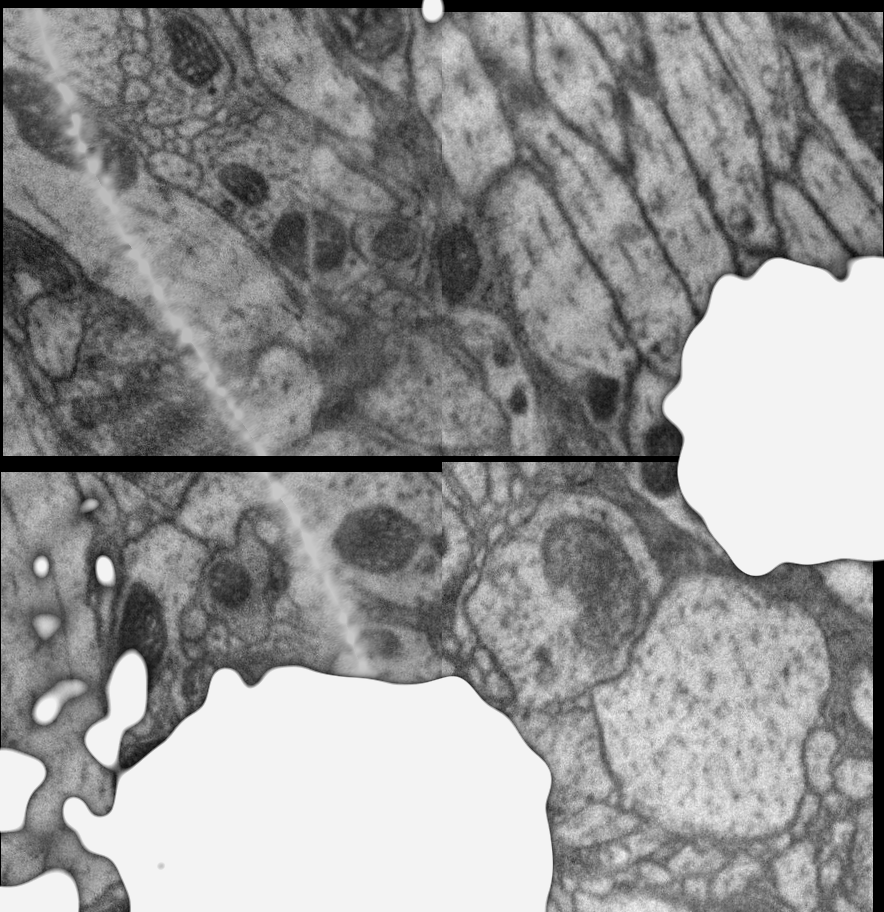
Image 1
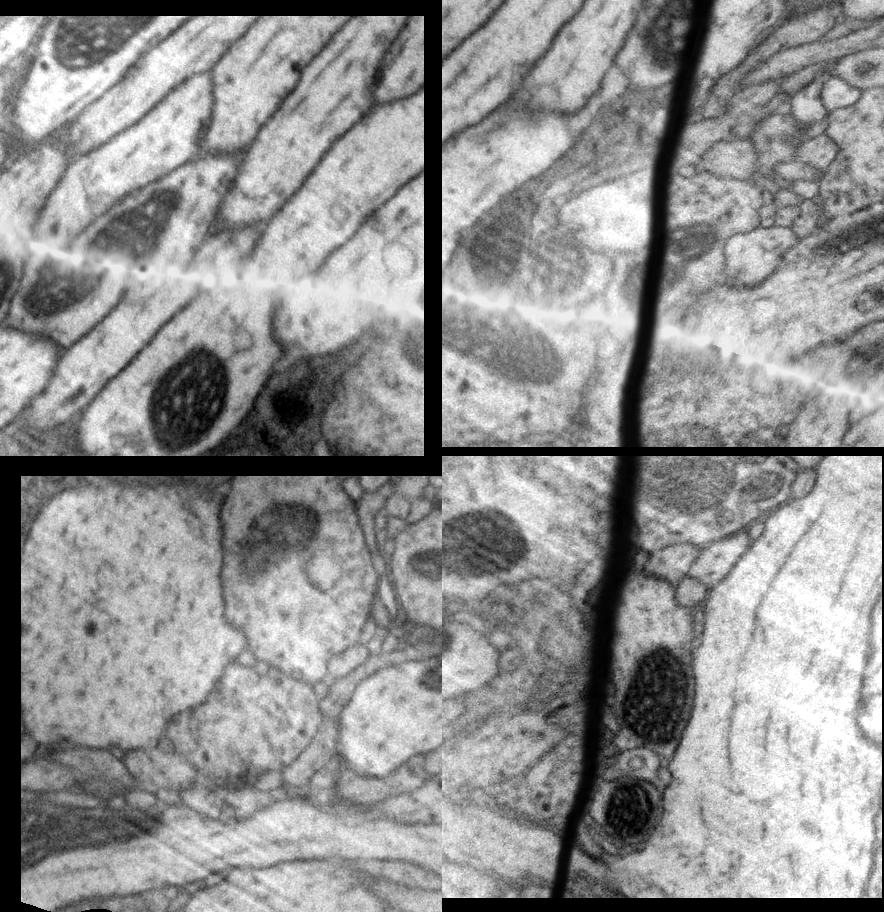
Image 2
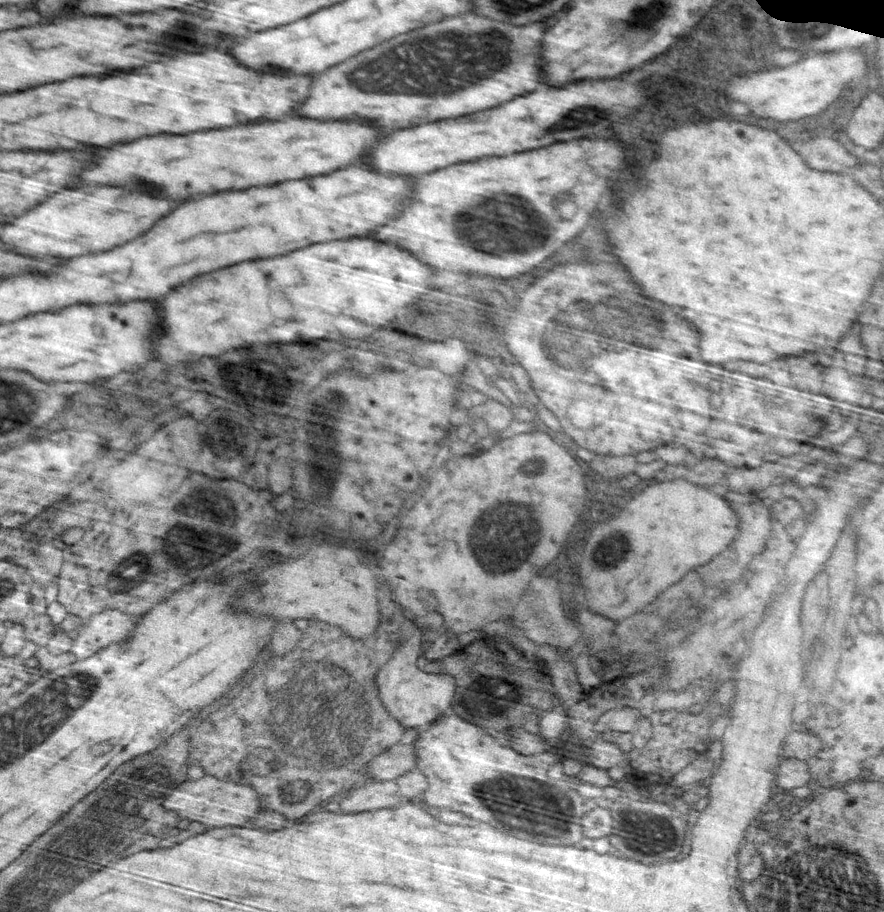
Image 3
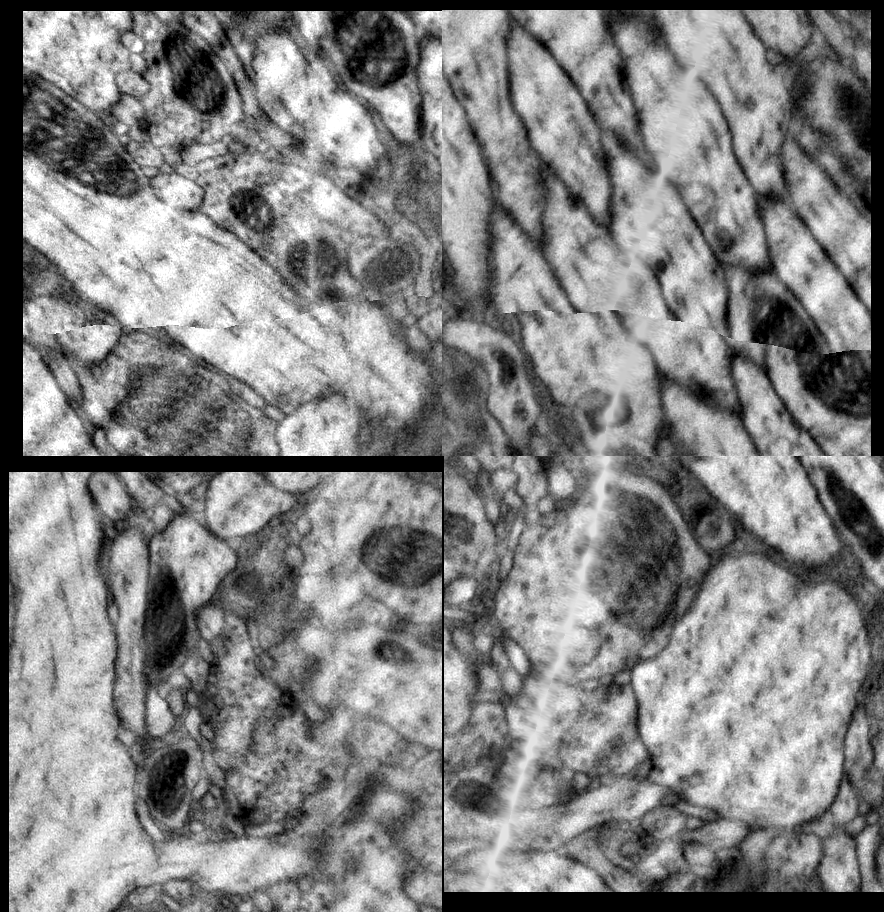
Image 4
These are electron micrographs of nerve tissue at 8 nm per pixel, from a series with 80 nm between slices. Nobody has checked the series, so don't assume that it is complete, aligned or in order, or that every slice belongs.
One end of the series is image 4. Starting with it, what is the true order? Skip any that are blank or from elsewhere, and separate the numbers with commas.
4, 1, 3, 2

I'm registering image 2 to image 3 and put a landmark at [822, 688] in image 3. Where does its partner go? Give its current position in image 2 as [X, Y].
[448, 887]

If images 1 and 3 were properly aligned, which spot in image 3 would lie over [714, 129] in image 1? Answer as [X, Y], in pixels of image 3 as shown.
[200, 98]

